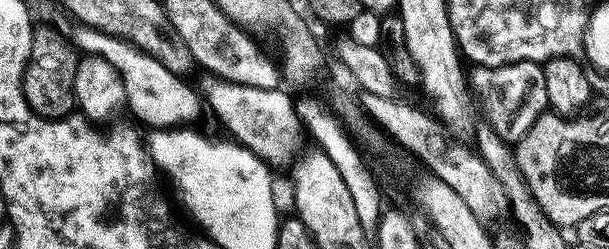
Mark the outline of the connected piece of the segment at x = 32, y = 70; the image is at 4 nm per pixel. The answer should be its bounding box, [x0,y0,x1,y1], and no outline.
[22,25,79,120]

